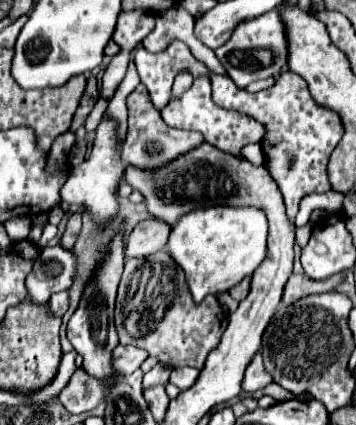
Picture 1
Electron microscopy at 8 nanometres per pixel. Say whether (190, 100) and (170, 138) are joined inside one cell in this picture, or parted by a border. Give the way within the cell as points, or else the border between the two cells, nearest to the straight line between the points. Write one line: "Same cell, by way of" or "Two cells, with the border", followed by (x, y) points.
Two cells, with the border (160, 110), (163, 121), (165, 121), (165, 123), (167, 123), (169, 127), (199, 132), (200, 134), (203, 134), (203, 137), (205, 138), (206, 142)

